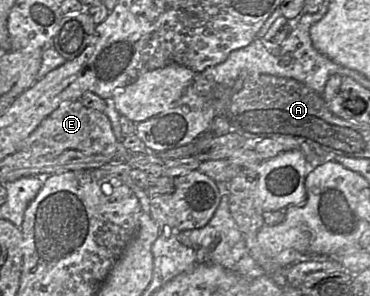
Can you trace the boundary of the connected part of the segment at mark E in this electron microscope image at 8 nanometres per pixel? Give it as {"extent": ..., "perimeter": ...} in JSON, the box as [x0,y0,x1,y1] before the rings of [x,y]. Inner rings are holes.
{"extent":[19,100,123,156],"perimeter":[[[80,100],[62,102],[42,120],[37,128],[19,145],[19,149],[33,156],[57,155],[65,150],[85,154],[109,155],[123,147],[116,139],[108,116],[101,111],[84,106]]]}

